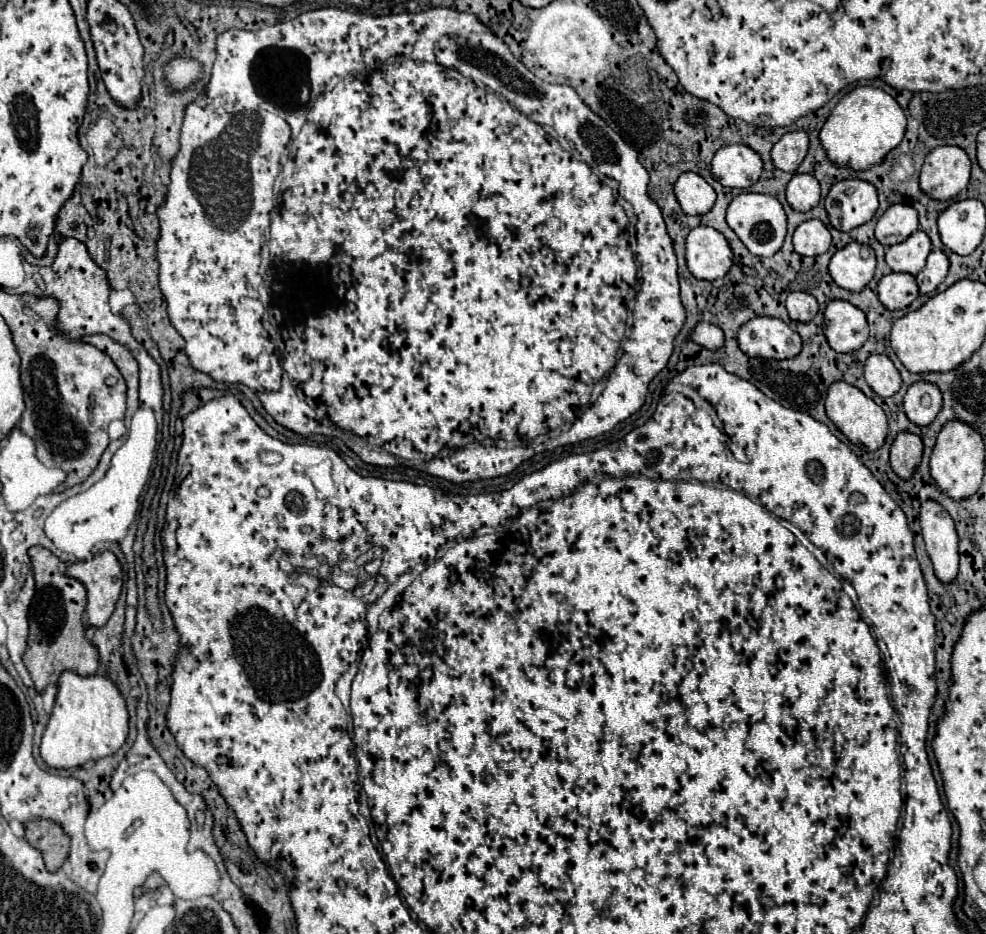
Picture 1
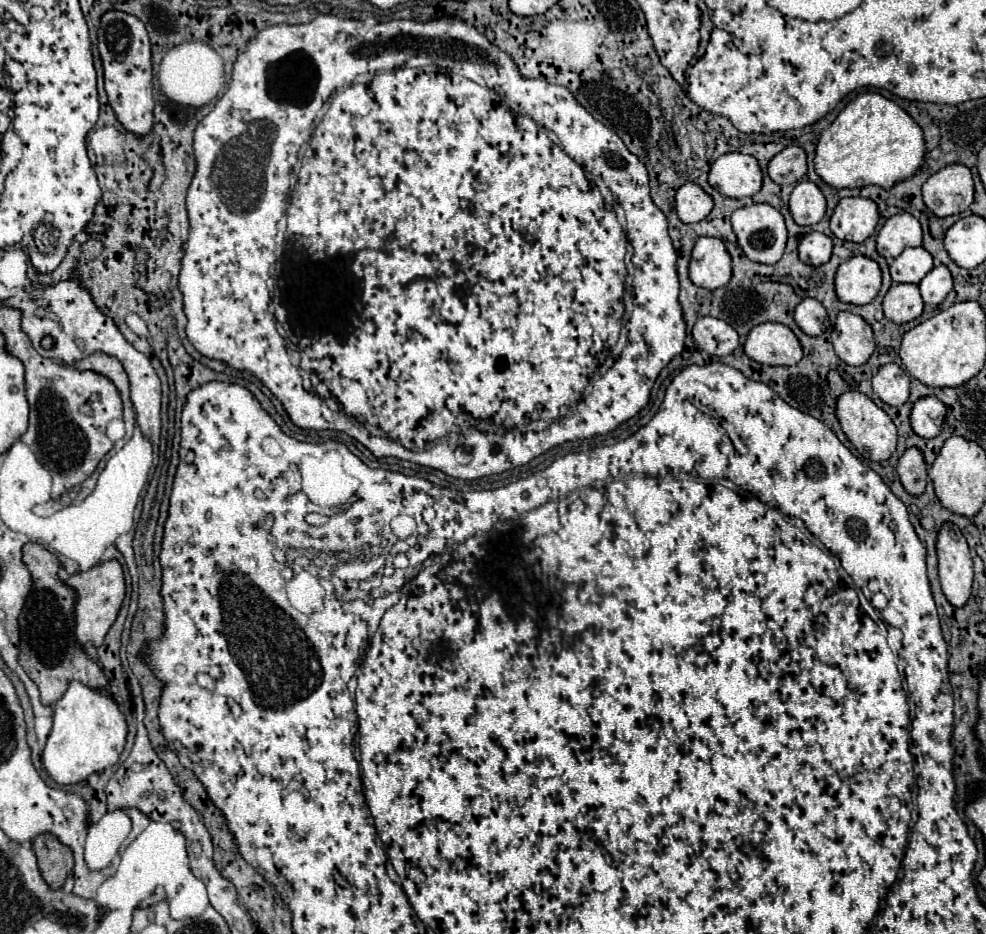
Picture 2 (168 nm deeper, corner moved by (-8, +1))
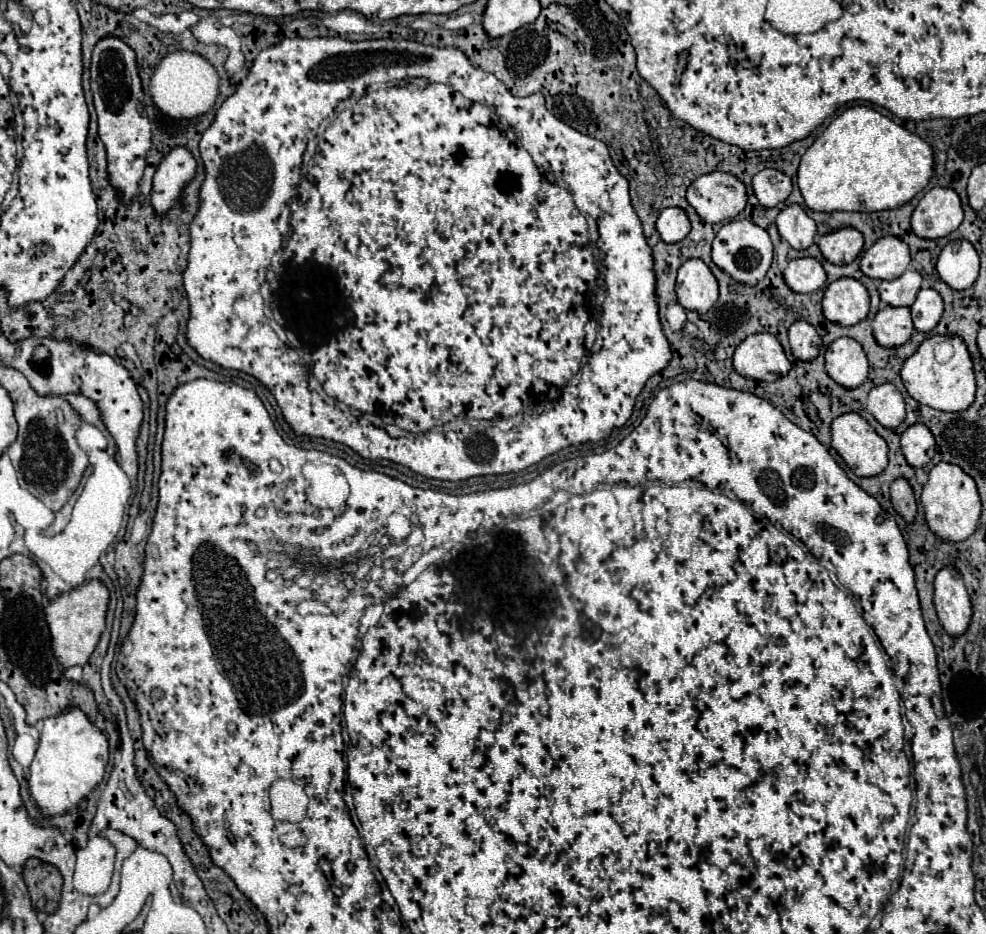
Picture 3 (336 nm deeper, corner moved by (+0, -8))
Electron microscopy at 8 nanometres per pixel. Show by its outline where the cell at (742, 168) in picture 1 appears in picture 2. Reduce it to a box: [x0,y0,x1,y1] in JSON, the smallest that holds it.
[708,152,762,198]

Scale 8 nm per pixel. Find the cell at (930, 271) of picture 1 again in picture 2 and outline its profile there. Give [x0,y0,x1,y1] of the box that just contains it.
[918,264,952,308]

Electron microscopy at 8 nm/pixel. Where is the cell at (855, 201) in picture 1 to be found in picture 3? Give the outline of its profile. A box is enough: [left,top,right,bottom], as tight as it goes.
[818,225,864,265]

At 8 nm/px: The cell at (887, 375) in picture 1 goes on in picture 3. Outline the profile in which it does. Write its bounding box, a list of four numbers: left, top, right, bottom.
[866,383,906,429]

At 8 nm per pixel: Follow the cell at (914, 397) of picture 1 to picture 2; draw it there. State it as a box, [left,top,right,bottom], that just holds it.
[910,396,946,438]

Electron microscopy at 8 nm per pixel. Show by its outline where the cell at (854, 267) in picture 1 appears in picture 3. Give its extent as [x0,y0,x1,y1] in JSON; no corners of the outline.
[822,277,868,325]

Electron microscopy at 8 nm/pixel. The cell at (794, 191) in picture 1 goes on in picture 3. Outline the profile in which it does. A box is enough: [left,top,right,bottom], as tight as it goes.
[776,205,816,249]

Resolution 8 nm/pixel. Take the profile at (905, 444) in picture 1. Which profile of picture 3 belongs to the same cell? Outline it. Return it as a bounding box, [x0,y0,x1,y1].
[890,477,916,521]

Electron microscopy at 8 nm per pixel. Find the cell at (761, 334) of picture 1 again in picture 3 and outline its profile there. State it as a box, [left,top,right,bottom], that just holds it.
[732,333,792,381]

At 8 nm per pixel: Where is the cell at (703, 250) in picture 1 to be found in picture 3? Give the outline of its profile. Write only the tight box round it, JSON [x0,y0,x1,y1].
[678,259,718,313]

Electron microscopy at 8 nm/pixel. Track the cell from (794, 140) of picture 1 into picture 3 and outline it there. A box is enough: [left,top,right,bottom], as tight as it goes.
[752,169,792,207]

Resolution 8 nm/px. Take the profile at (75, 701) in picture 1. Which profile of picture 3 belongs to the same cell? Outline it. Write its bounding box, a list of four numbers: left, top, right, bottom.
[30,705,108,815]

